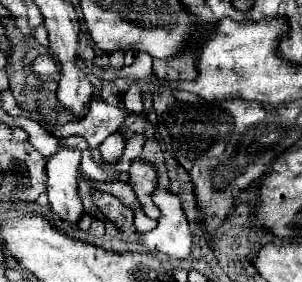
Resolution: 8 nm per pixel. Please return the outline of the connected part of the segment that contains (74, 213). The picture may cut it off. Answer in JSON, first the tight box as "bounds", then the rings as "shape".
{"bounds":[46,137,82,223],"shape":[[[58,137],[58,141],[58,151],[46,159],[46,193],[52,209],[60,217],[66,217],[68,221],[76,223],[82,215],[82,201],[78,195],[78,169],[82,151],[66,147],[64,137]]]}

